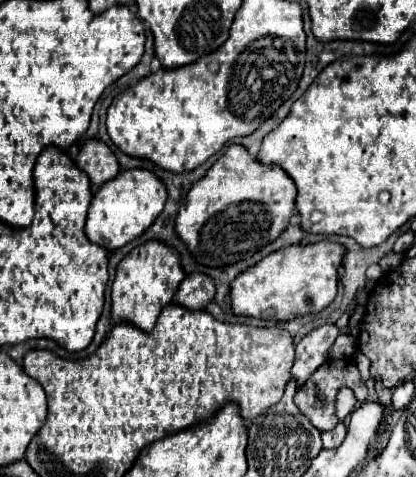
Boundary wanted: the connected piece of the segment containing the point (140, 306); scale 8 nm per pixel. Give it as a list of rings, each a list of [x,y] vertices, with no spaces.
[[[147,241],[135,247],[119,265],[117,277],[111,287],[111,323],[131,323],[133,327],[149,333],[155,327],[155,321],[161,309],[173,303],[179,283],[185,279],[185,273],[179,265],[179,255],[165,247],[165,243]]]

